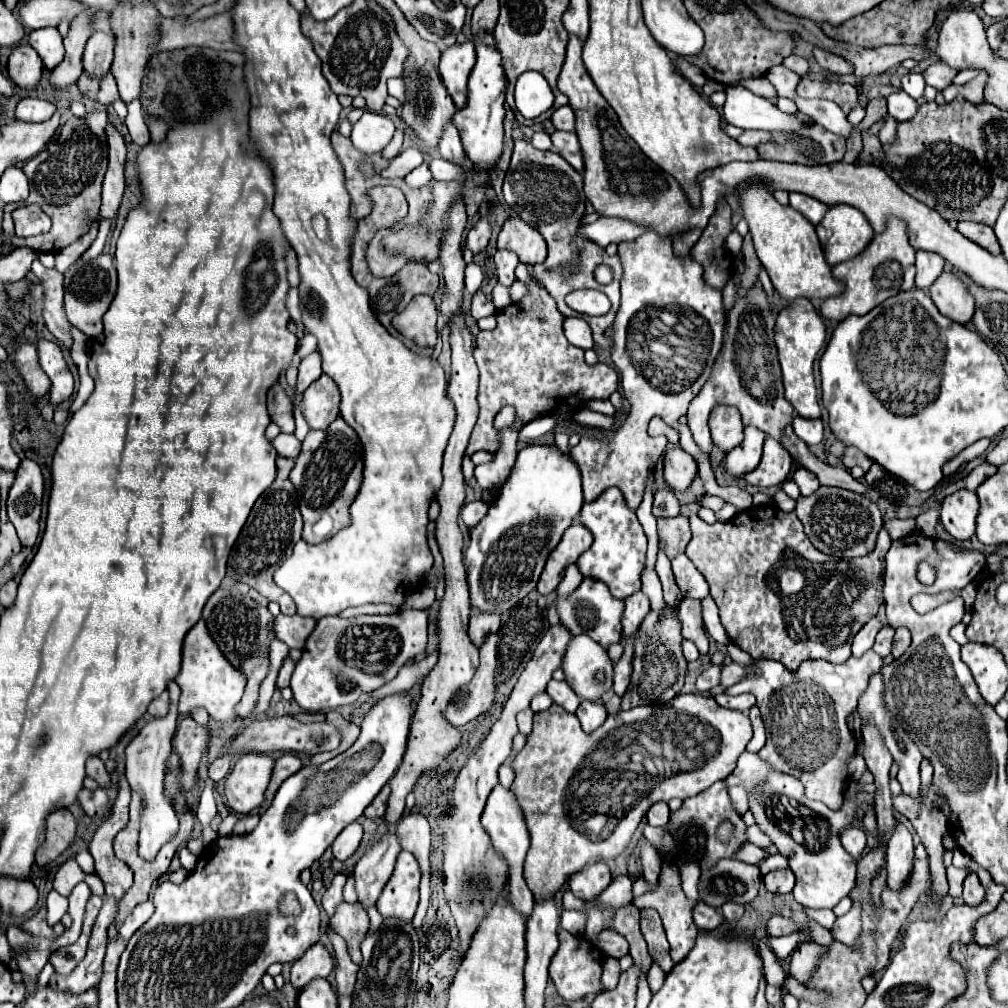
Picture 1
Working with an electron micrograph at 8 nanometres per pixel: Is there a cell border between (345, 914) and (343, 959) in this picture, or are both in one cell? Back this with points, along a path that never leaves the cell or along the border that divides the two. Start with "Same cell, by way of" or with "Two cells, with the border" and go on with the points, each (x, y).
Two cells, with the border (329, 926), (331, 926), (331, 928), (336, 933), (338, 933), (338, 935), (341, 935), (346, 940), (348, 953), (350, 954), (352, 961), (359, 966)

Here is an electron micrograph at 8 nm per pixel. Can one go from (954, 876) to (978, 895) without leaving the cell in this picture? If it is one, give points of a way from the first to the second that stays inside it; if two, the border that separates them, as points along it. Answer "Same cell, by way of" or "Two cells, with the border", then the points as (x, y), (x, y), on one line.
Two cells, with the border (961, 897), (963, 895), (963, 884), (965, 878), (969, 875), (969, 873)

